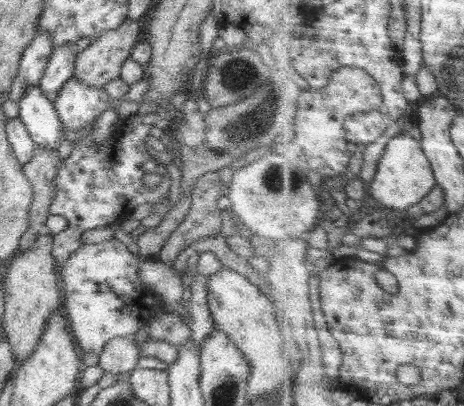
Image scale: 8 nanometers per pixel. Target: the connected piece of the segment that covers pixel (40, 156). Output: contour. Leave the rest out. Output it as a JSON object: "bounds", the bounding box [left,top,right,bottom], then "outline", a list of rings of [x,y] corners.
{"bounds":[20,149,60,249],"outline":[[[39,149],[22,166],[26,178],[30,181],[33,197],[28,209],[28,228],[20,239],[20,249],[29,249],[39,234],[47,233],[45,221],[50,215],[50,205],[55,197],[52,182],[57,175],[60,158],[57,150]]]}

